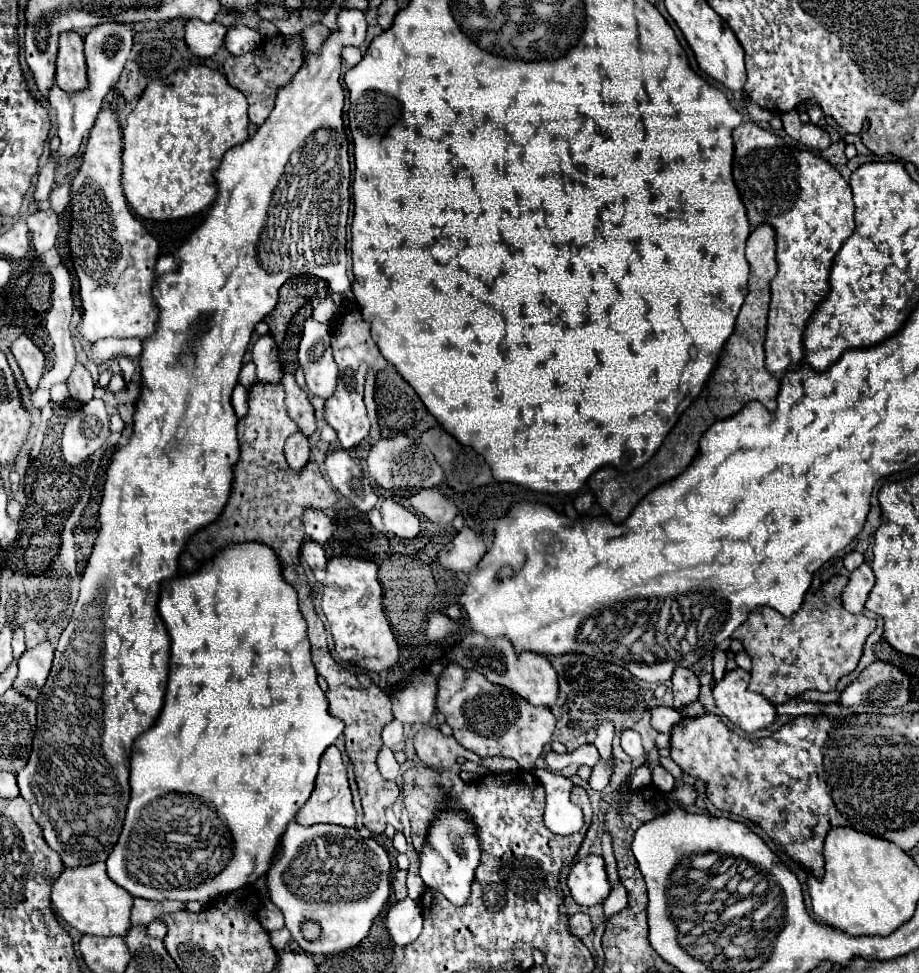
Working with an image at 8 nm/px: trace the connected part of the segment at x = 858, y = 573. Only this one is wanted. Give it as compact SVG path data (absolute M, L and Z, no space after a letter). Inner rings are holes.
M868 563L850 573L850 581L842 591L842 605L850 613L862 613L870 589L874 587L874 575Z

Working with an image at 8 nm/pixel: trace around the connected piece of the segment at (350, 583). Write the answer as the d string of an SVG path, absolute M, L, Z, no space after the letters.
M334 557L328 561L322 611L330 623L336 653L342 661L366 671L386 671L398 663L398 643L382 609L382 587L376 575L378 567L370 561L352 557Z

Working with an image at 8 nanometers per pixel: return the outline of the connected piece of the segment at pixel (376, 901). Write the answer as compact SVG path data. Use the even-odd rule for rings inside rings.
M292 821L282 835L282 855L266 873L270 899L284 913L286 927L292 939L312 955L334 955L350 947L356 947L370 931L374 919L380 915L390 897L390 859L386 849L374 839L364 839L356 835L356 829L346 829L340 825L298 825ZM316 921L320 925L320 937L316 941L306 941L302 935L302 923Z

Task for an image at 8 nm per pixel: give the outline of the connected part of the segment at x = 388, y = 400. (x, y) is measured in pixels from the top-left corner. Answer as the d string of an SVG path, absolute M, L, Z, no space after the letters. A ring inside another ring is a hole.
M388 365L382 373L376 375L376 405L378 405L378 423L382 437L410 437L418 439L426 429L438 427L438 421L428 413L416 391L400 377L400 373Z

